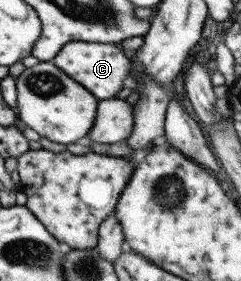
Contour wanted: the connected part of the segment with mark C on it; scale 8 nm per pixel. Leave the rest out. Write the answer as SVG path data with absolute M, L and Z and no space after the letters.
M70 41L51 60L54 66L64 70L72 80L82 84L97 101L116 98L129 73L129 58L117 44L92 41Z

